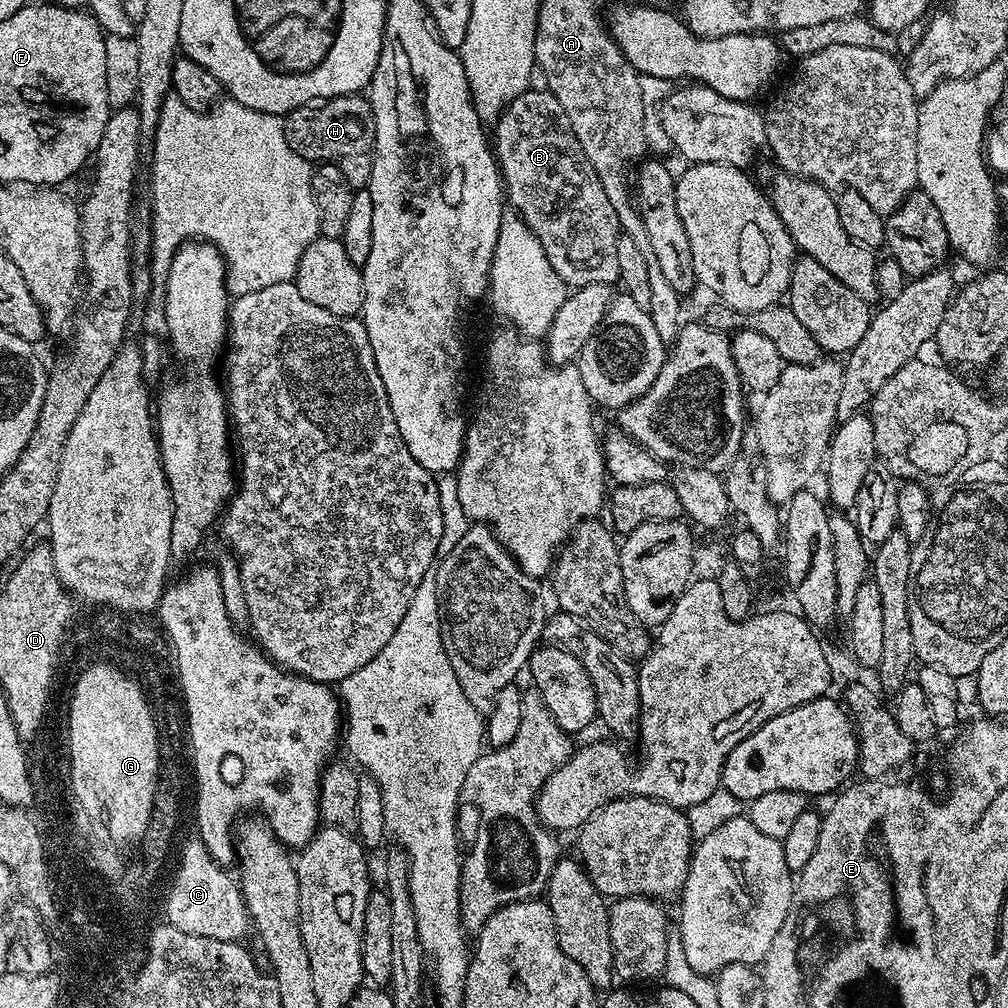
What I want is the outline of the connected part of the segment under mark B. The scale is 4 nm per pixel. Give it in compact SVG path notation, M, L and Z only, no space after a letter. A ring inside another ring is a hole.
M547 90L523 92L518 98L507 101L499 120L495 121L494 128L496 128L494 155L500 166L500 175L504 182L507 203L510 205L511 211L524 220L526 226L538 238L538 242L542 246L550 266L554 266L558 278L562 278L565 285L571 286L573 289L590 286L591 284L615 285L620 279L618 254L616 253L616 238L621 235L618 214L614 214L614 206L610 206L610 198L606 198L606 190L602 190L602 182L598 182L598 174L594 170L594 166L590 166L590 158L586 158L586 154L582 151L582 146L574 134L574 126L570 126L570 118L566 118L566 110L562 110L562 102L558 102L558 98L554 98L554 94Z

